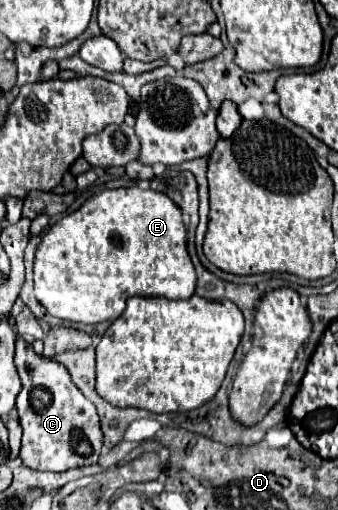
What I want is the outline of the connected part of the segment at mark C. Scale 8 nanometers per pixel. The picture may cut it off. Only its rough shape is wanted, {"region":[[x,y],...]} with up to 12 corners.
{"region":[[16,340],[20,460],[96,464],[102,428],[68,370]]}

